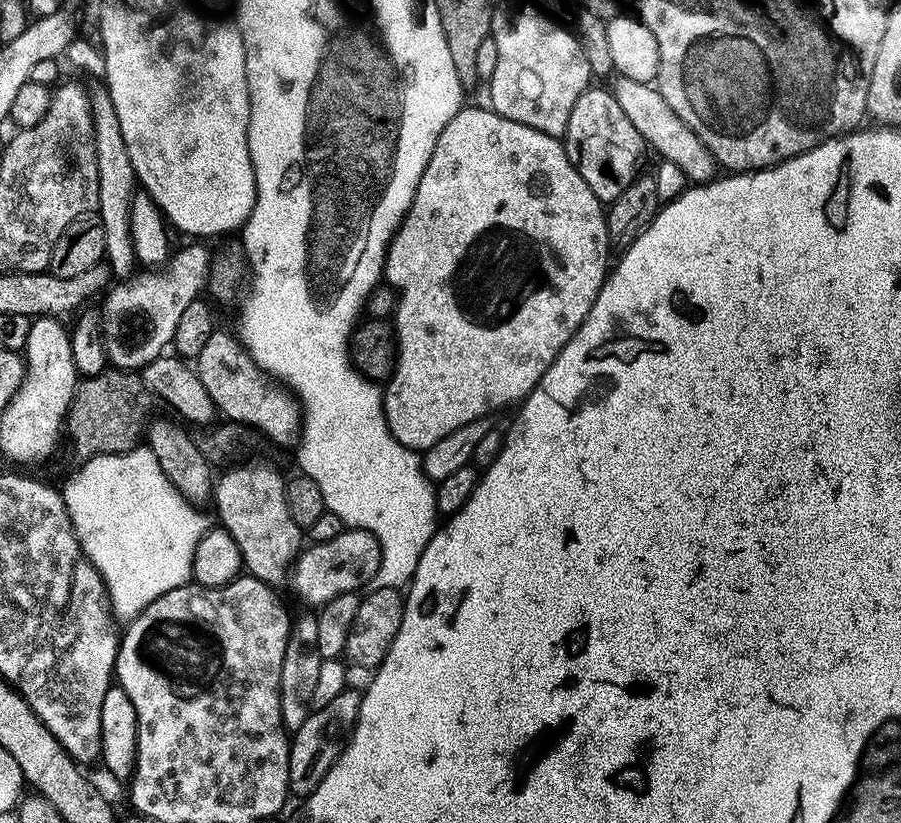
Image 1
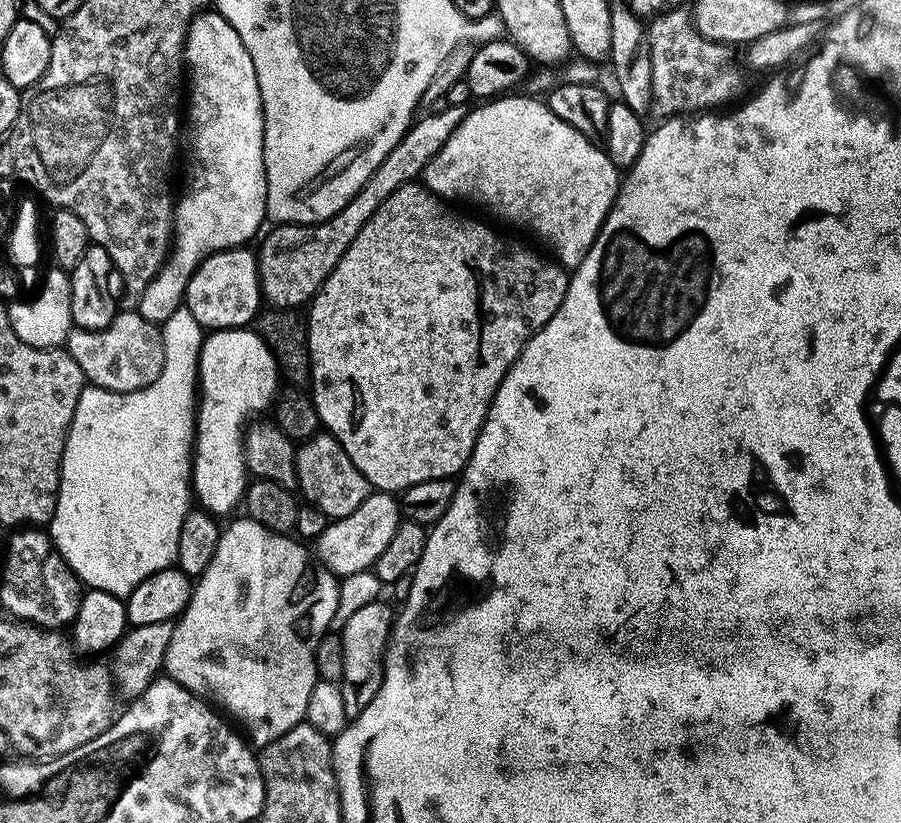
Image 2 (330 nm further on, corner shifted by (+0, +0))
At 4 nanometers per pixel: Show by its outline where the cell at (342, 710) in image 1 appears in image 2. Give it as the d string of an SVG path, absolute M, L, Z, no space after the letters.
M375 602L362 607L342 625L344 673L338 683L342 690L342 703L350 718L362 714L362 710L370 706L374 694L378 694L378 686L382 686L384 658L388 654L394 627L394 612L382 603Z

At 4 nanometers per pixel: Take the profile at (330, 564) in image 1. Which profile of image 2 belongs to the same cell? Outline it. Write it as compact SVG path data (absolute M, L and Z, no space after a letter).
M251 518L243 519L234 521L229 528L225 527L221 531L218 538L218 546L214 550L214 558L210 558L210 566L206 566L204 573L195 581L190 602L185 606L184 611L180 613L174 624L172 641L168 644L166 672L172 679L177 680L183 688L189 688L196 696L223 709L243 729L247 739L253 745L267 746L273 744L278 738L282 738L282 734L286 734L286 730L290 730L295 724L301 723L306 717L306 702L310 702L310 690L314 690L318 679L316 649L319 648L324 637L329 635L331 628L328 627L333 627L336 619L340 580L327 570L315 572L314 569L308 568L310 552L309 549L307 552L303 548L305 545L299 539L293 538L288 534L271 532L257 520Z

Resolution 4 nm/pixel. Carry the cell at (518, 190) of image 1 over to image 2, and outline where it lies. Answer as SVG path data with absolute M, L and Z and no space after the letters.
M420 182L403 184L394 190L394 194L390 194L390 198L378 206L374 218L370 218L370 222L358 230L358 238L350 242L346 254L342 254L338 266L334 266L331 274L324 279L306 308L312 404L318 410L321 425L340 443L342 450L350 454L350 462L362 470L369 485L378 492L403 494L410 486L418 486L418 482L446 480L463 473L502 378L506 378L528 345L528 339L544 329L546 322L554 318L558 306L562 306L562 298L566 298L570 272L563 264L539 256L532 248L523 248L520 244L503 240L482 221L471 220L452 208L455 207L451 203L429 192Z

